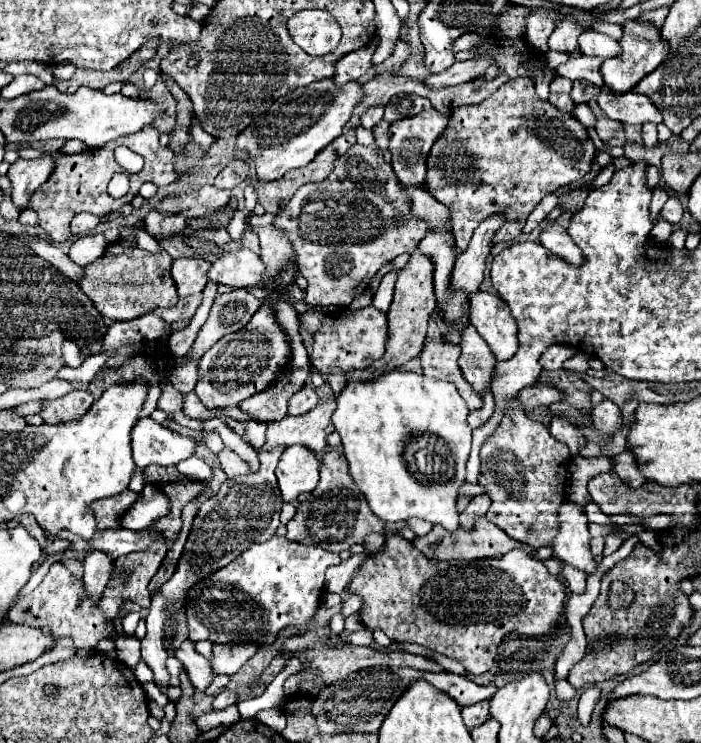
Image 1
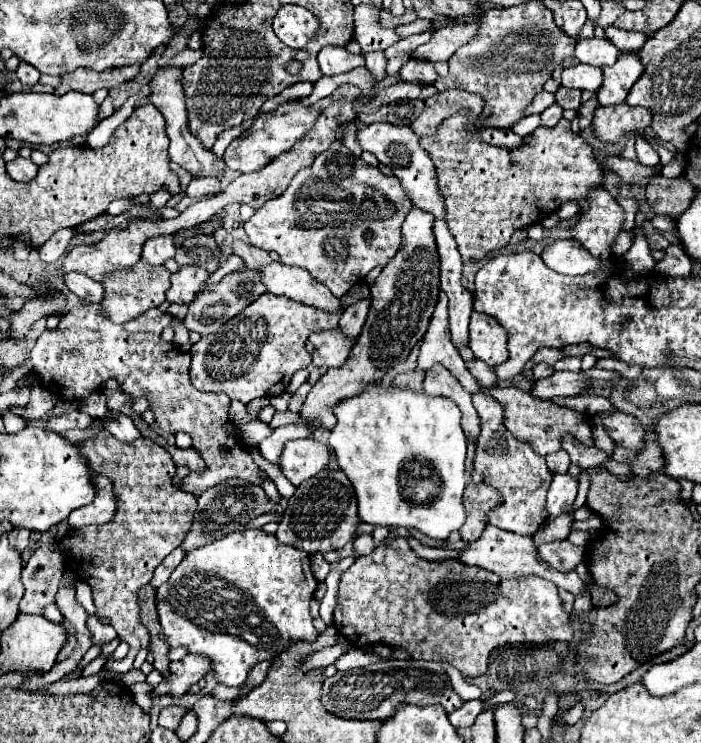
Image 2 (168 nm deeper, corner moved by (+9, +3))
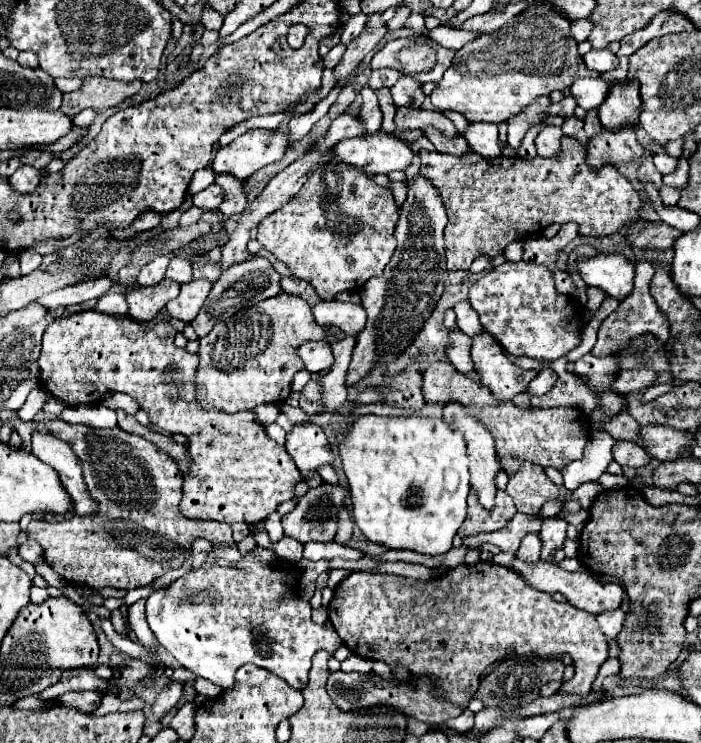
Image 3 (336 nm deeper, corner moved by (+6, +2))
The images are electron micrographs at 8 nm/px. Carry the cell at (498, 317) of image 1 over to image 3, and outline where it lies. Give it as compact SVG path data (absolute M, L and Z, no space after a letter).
M482 333L472 339L470 357L474 371L480 375L480 385L488 387L490 393L502 403L512 401L514 395L522 393L528 381L534 379L536 371L540 371L540 367L532 371L516 367L490 333Z

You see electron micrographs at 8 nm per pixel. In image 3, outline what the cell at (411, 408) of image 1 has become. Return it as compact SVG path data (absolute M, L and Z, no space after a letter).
M362 415L340 437L340 455L350 483L352 515L362 535L386 549L410 549L424 555L442 555L452 549L452 539L466 519L468 457L464 437L448 429L444 419L378 417Z

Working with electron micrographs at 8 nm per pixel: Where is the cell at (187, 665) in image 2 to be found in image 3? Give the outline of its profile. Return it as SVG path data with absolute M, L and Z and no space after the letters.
M170 681L154 699L152 703L152 715L160 721L182 697L182 683L180 681Z

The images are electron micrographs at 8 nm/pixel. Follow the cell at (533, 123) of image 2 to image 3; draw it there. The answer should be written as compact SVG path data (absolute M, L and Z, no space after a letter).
M470 123L462 133L472 147L472 151L480 153L482 157L496 157L498 155L498 125L492 123Z

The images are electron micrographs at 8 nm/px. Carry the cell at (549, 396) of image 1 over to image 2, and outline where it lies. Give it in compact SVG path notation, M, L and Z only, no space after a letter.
M555 372L549 378L533 382L531 396L539 400L551 400L557 396L577 396L587 386L583 372Z

